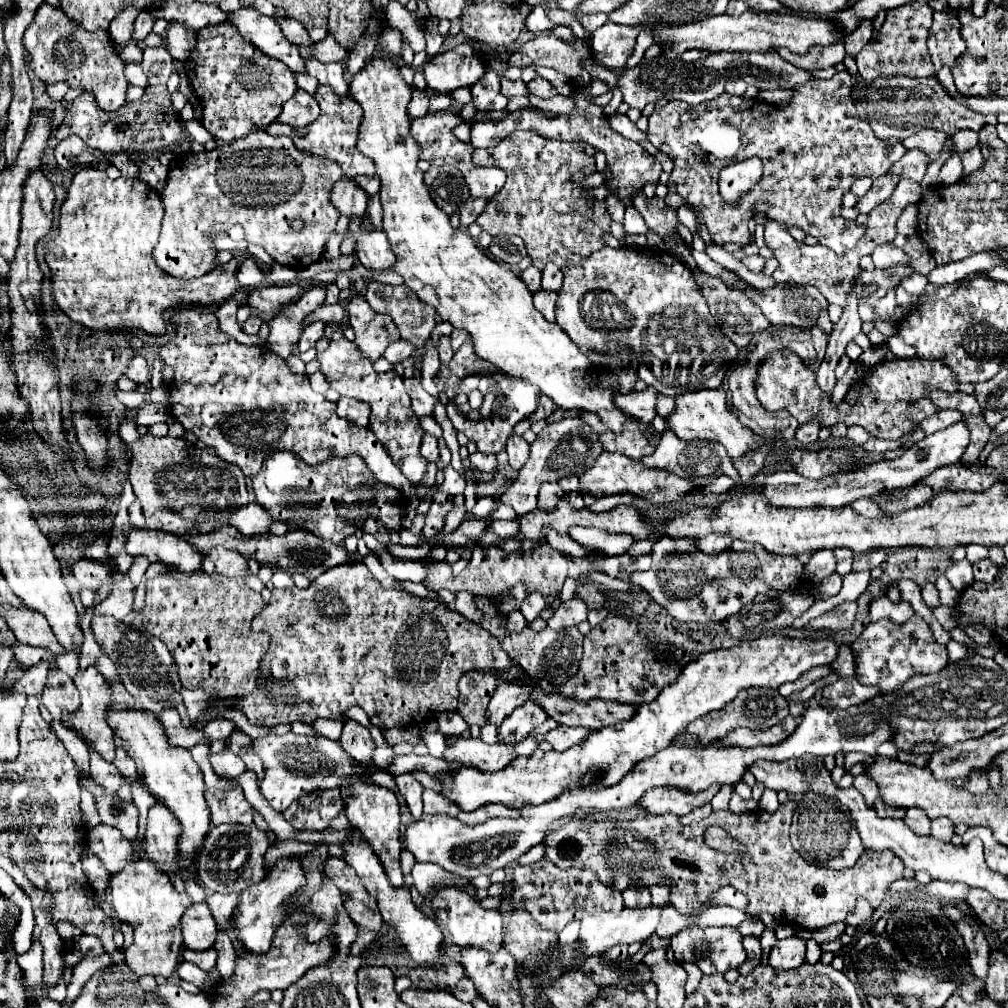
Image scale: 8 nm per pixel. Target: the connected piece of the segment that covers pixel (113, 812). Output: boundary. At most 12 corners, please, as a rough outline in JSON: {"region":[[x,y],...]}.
{"region":[[79,778],[97,802],[103,824],[117,826],[125,838],[137,834],[139,810],[133,802]]}

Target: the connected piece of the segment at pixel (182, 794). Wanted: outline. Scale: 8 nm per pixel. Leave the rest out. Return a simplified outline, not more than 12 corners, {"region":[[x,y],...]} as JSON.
{"region":[[113,708],[115,744],[181,822],[177,866],[199,860],[211,824],[185,748],[141,710]]}

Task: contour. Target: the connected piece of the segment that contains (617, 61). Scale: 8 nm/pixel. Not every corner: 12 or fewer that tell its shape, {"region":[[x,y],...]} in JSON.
{"region":[[605,22],[591,34],[593,62],[619,70],[639,28]]}

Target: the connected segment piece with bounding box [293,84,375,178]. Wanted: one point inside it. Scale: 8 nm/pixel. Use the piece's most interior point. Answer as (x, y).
(333, 135)

